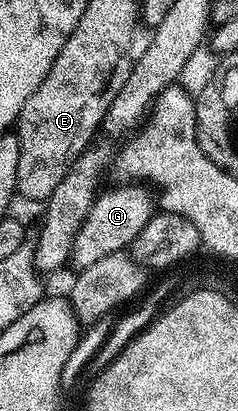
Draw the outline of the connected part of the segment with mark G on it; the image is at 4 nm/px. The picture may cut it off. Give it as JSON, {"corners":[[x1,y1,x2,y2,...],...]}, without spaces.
{"corners":[[136,182,128,183,132,184,124,184,121,186,121,188,112,188,109,190,109,192,108,189,101,191,100,195,97,196,96,201,94,202,94,206,92,207,92,209,90,210,90,214,86,218,86,222,82,222,82,230,80,230,76,235,76,238,74,240,74,246,72,247,71,263,73,265,76,264,75,267,77,269,82,269,85,268,86,266,94,266,94,262,98,262,98,258,106,258,107,256,109,256,110,254,114,254,115,252,124,252,125,249,129,247,129,245,132,245,132,243,134,242,134,238,138,238,138,234,142,234,142,230,146,226,146,222,150,222,150,218,156,215,158,211,158,204,157,201,154,199,154,196,153,196,154,201,152,201,151,194,148,193,146,189,144,189,147,187,141,186,139,183]]}

